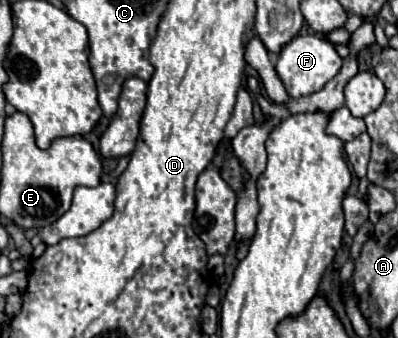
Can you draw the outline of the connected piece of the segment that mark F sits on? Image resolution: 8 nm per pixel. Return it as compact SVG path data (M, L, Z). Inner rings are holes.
M318 34L308 36L296 36L288 44L282 46L278 58L276 58L276 74L280 74L280 80L284 82L284 88L288 90L290 98L308 96L312 92L318 92L324 88L328 80L332 80L342 66L342 58L336 54L334 44L320 38Z

